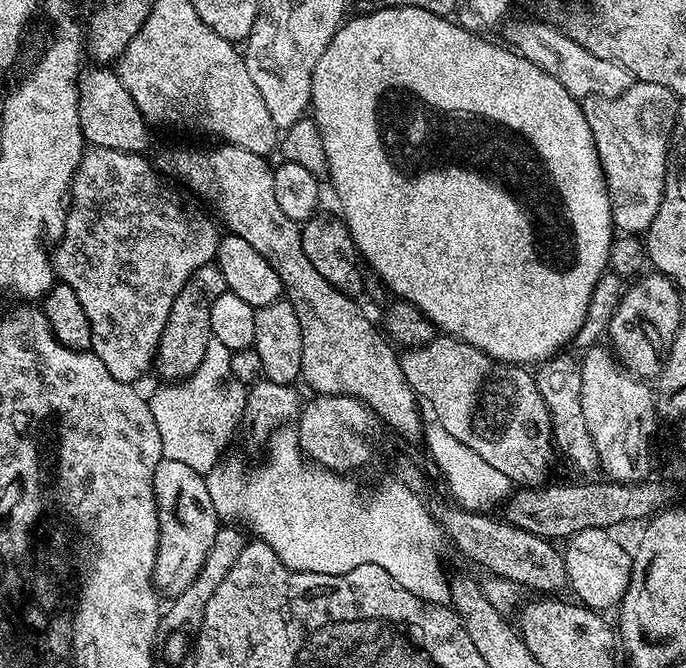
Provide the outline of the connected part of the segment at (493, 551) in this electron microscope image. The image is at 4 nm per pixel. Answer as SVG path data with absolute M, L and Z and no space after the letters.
M427 497L426 503L447 543L449 540L466 559L486 568L487 573L509 580L524 590L533 588L536 594L560 594L569 587L561 549L556 549L557 545L551 539L535 536L499 519L496 521L492 514L469 512L448 498Z

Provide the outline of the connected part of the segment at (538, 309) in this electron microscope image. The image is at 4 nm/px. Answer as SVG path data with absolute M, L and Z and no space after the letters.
M379 8L376 12L356 14L356 17L345 19L344 23L330 38L330 46L318 58L318 66L314 66L312 75L312 102L310 105L311 119L316 121L318 130L322 134L322 146L326 146L326 162L328 163L327 179L332 180L332 188L336 191L336 200L340 203L339 215L344 225L350 230L352 241L356 244L356 251L362 257L363 263L368 264L380 275L380 280L393 292L393 297L401 301L418 306L422 314L437 330L445 336L452 336L455 340L466 342L478 350L486 353L491 360L498 360L502 364L513 366L536 366L541 362L551 359L561 351L563 344L571 345L578 334L578 326L586 318L586 310L590 306L590 298L594 294L594 286L606 274L608 268L608 255L612 249L614 239L614 225L612 223L612 203L608 197L608 184L604 180L604 167L600 164L600 155L594 142L594 134L584 117L584 109L581 101L558 82L550 74L546 74L534 62L530 62L519 52L503 43L491 44L483 40L483 35L467 32L455 19L438 14L430 14L430 10L418 10L417 8Z

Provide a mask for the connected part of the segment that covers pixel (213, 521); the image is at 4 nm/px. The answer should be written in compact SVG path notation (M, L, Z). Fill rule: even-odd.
M160 460L158 470L154 470L154 494L160 537L152 581L161 597L173 598L198 578L210 546L214 546L218 517L214 502L210 502L207 479L185 463Z

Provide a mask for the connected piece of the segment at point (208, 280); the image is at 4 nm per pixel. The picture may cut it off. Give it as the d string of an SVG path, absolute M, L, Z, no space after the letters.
M214 262L198 269L186 282L186 286L178 290L178 298L174 298L166 330L163 331L160 345L156 347L154 372L161 376L161 381L181 381L194 374L202 362L207 343L212 339L210 306L214 306L214 301L227 291L226 278Z

